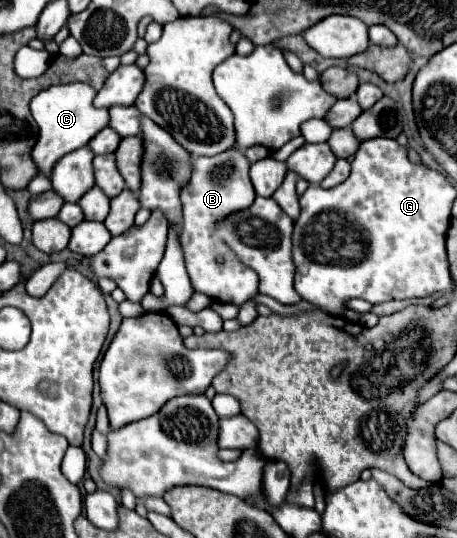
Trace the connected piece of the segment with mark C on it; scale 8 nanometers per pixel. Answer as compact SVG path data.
M69 82L51 86L31 100L31 114L39 124L39 138L33 148L33 160L41 174L49 176L59 158L85 146L99 130L109 124L109 108L93 106L95 94L97 90L85 82Z

